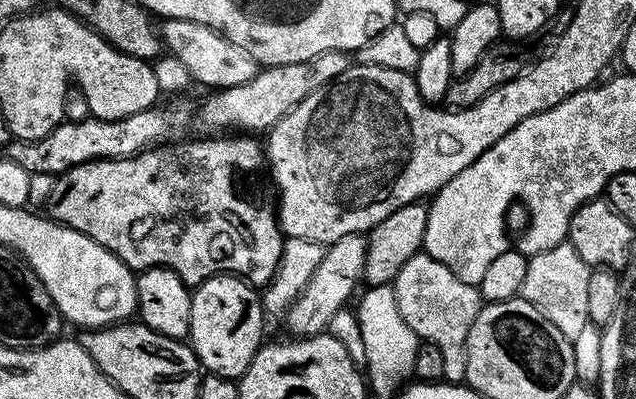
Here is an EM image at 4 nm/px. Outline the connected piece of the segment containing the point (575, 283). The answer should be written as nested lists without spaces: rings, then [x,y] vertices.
[[[562,242],[557,247],[539,251],[528,259],[526,277],[522,281],[519,294],[527,303],[534,305],[534,309],[538,309],[538,313],[542,313],[546,321],[558,325],[564,336],[573,339],[590,322],[586,309],[589,270],[588,264],[582,261],[582,257],[578,257],[571,243]]]

